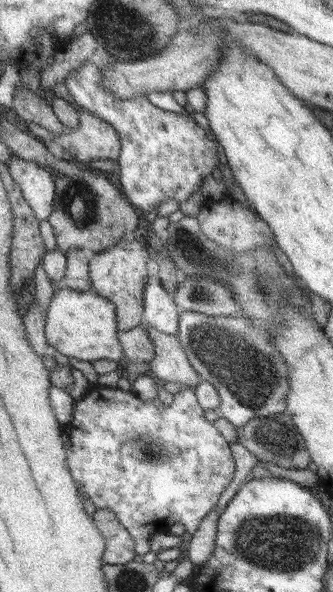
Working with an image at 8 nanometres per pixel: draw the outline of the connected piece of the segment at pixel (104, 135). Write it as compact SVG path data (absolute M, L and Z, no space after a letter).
M77 107L77 114L80 118L78 126L73 128L66 128L63 134L53 134L49 132L44 126L26 121L29 132L36 136L41 141L53 140L64 148L66 157L72 159L74 163L88 164L90 161L96 160L114 160L117 161L120 155L120 140L116 130L112 128L110 124L107 124L104 120L97 118L91 113L87 113L85 109Z

